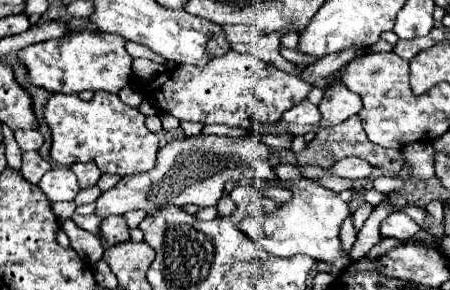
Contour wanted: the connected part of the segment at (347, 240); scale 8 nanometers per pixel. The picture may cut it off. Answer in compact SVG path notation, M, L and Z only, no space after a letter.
M349 216L349 220L345 220L345 224L343 224L343 228L341 228L341 246L343 246L343 252L349 252L349 248L353 246L353 242L355 242L355 238L357 238L357 232L355 232L355 228L353 228L353 222L351 222L351 216Z

